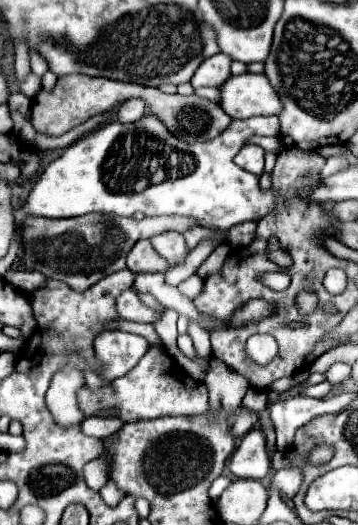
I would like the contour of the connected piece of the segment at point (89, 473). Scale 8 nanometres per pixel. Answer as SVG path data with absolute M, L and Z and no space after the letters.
M106 457L90 461L84 467L84 481L94 491L100 491L108 483L108 461L106 461Z

